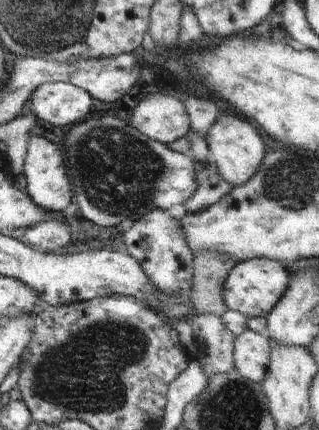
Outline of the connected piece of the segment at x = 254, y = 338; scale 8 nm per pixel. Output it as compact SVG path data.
M247 328L236 336L234 342L234 368L246 379L261 385L270 361L269 351L270 342L266 333Z

